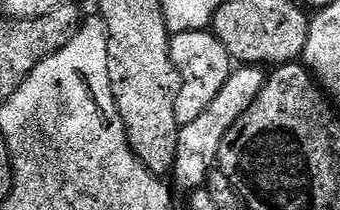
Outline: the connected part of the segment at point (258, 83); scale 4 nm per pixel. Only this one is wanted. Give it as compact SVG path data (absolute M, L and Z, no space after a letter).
M239 65L228 76L224 88L216 92L216 100L212 100L212 104L208 104L208 108L204 108L204 112L200 112L200 116L192 120L192 124L179 129L176 140L176 160L172 171L172 179L174 178L172 186L175 191L193 192L205 187L206 177L218 164L220 140L224 140L228 128L232 128L232 124L236 124L236 120L240 120L240 116L244 116L244 112L252 108L256 96L260 96L264 88L267 77L267 71L263 67Z

